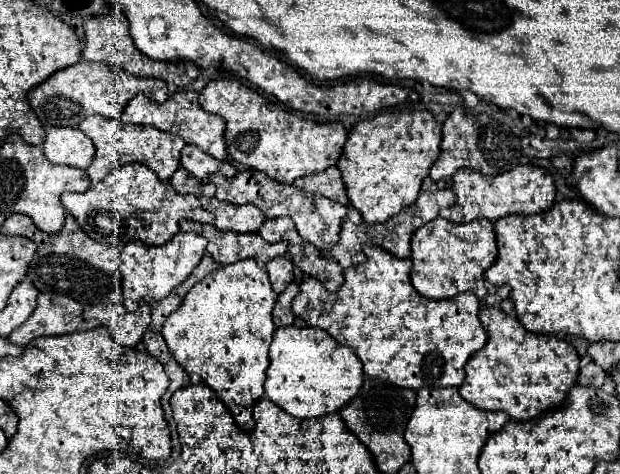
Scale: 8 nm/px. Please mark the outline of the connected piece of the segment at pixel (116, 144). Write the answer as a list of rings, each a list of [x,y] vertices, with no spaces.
[[[88,116],[78,128],[82,132],[86,132],[88,138],[96,146],[96,156],[94,156],[92,164],[88,166],[88,170],[86,170],[92,184],[100,182],[110,170],[116,170],[116,168],[120,168],[124,164],[130,164],[130,162],[146,164],[158,174],[160,180],[168,180],[174,174],[174,170],[178,170],[180,150],[186,144],[180,136],[172,136],[172,134],[162,132],[158,128],[138,126],[138,124],[124,124],[116,118],[106,118],[106,116]]]

